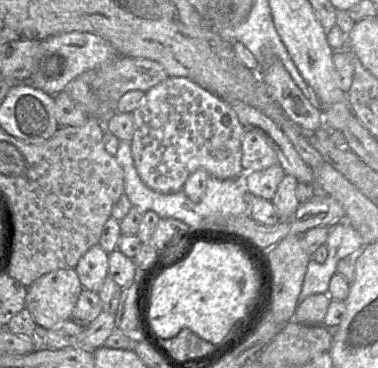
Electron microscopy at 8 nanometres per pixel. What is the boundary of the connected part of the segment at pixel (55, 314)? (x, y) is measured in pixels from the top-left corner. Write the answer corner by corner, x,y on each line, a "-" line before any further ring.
59,269
36,280
27,289
25,308
36,325
50,330
71,319
83,286
75,269

